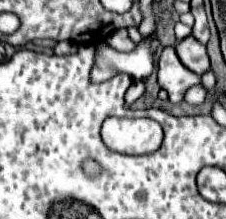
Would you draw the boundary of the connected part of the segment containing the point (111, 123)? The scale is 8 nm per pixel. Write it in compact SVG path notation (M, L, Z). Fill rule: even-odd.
M108 117L102 125L102 141L124 155L148 155L161 146L163 130L149 118L120 119Z

